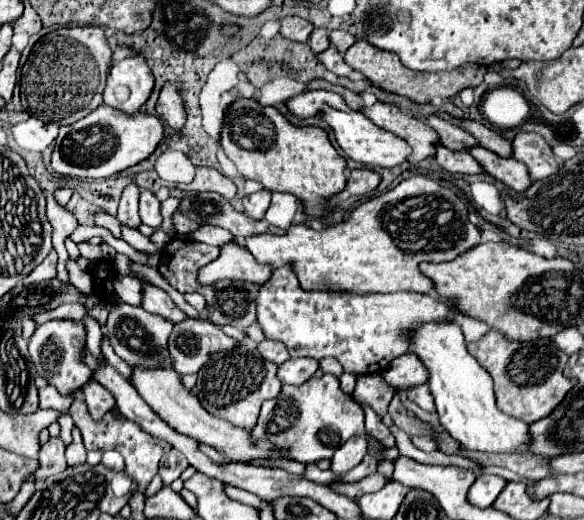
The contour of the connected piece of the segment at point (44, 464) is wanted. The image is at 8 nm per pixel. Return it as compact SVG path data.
M50 437L48 443L44 443L40 447L38 453L38 469L34 475L26 477L26 481L34 481L34 483L42 483L46 481L46 477L58 475L66 469L66 459L64 459L64 443L60 437Z

